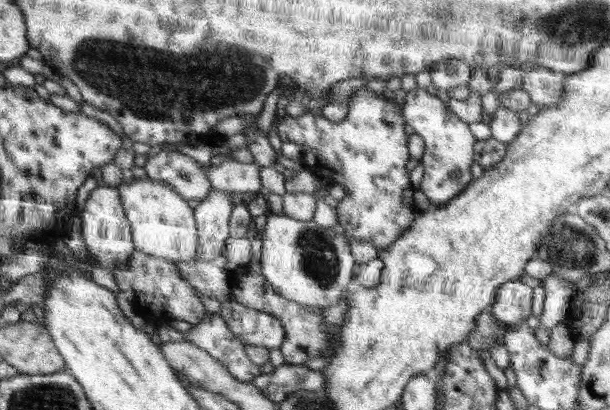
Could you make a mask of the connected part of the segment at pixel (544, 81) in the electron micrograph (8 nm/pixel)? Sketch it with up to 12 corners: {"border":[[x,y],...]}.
{"border":[[533,65],[523,72],[531,101],[554,107],[563,97],[565,74]]}

